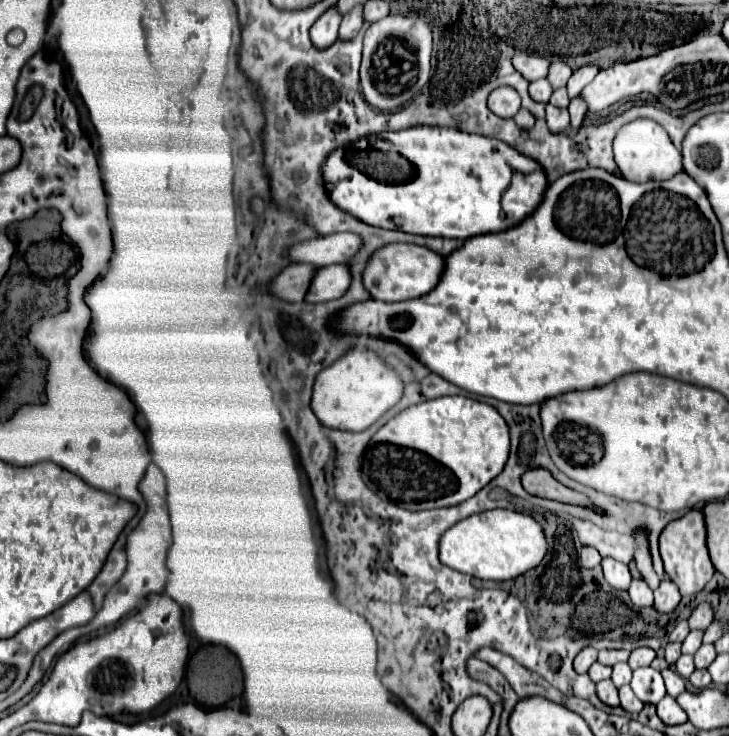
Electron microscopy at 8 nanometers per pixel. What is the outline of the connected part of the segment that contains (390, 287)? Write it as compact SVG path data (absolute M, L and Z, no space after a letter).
M387 244L377 248L373 256L369 256L365 272L363 272L363 286L375 300L397 302L409 300L427 294L439 282L443 268L443 256L415 244Z

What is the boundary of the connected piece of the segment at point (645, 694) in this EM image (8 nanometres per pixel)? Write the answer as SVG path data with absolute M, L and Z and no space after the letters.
M653 668L633 670L631 688L637 694L637 698L645 704L657 704L665 696L665 684L663 684L661 672Z

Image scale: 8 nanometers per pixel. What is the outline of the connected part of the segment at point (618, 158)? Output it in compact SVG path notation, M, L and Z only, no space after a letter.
M641 118L625 124L613 140L615 162L621 170L621 176L631 182L649 182L649 180L669 180L671 176L683 172L681 152L673 146L667 132L653 120Z

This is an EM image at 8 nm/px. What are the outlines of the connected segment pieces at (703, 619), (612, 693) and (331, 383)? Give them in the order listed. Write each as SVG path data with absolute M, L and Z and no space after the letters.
M701 602L695 606L695 610L691 612L689 616L689 626L695 630L695 628L701 628L705 630L713 620L713 606L709 602Z
M601 680L597 682L597 694L599 698L609 704L609 706L619 706L619 696L617 696L617 688L611 680Z
M351 350L317 376L313 386L311 410L327 428L363 432L373 422L377 422L377 418L383 416L391 406L395 406L401 394L403 382L395 374L395 370L385 366L383 360L379 360L373 352Z

